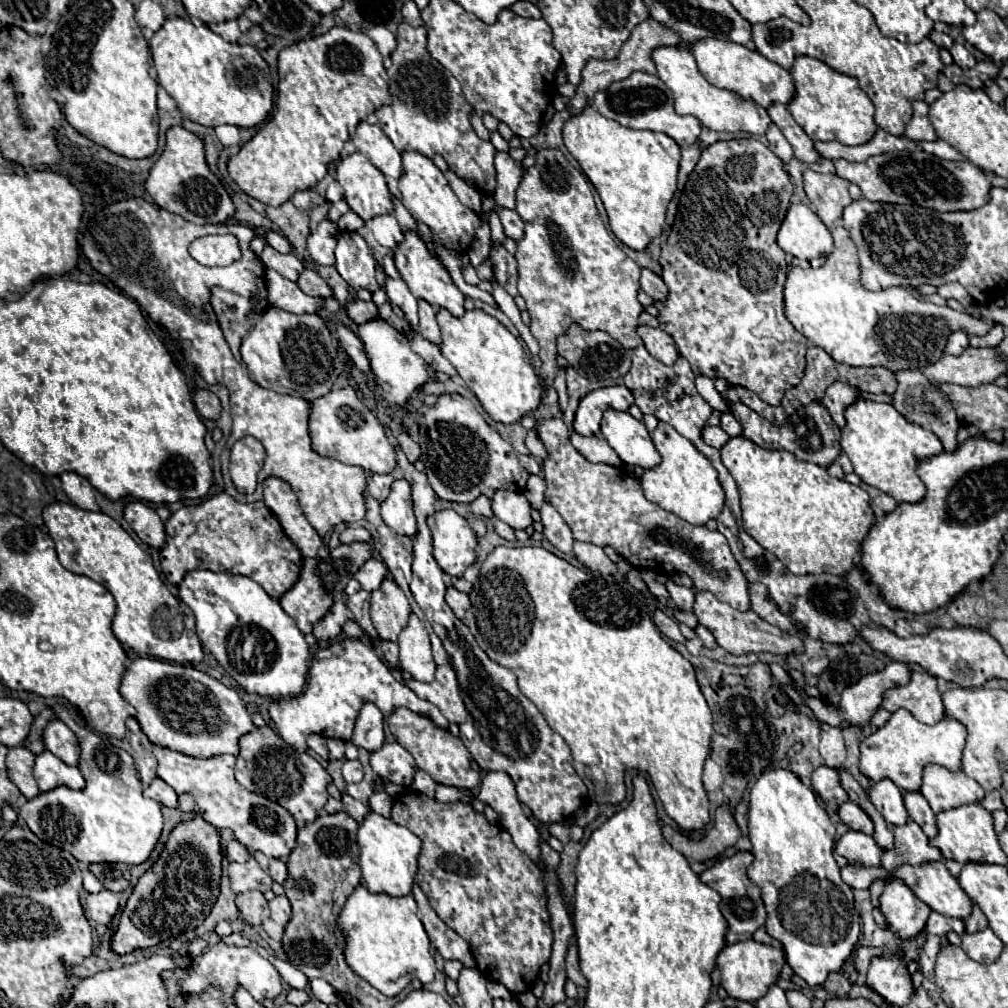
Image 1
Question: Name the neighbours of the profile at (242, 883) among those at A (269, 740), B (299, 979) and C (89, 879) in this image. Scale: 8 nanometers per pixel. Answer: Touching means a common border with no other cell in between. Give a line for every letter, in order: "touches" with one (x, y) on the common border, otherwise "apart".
A: apart
B: apart
C: apart

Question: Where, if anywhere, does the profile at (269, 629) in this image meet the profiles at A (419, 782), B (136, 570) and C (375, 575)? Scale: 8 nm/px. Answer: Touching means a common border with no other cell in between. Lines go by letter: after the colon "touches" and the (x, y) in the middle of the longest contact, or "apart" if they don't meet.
A: apart
B: touches (195, 623)
C: apart

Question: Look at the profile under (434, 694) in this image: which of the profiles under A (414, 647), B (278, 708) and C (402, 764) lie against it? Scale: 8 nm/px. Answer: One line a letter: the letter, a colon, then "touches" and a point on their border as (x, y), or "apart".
A: touches (424, 681)
B: touches (419, 696)
C: apart

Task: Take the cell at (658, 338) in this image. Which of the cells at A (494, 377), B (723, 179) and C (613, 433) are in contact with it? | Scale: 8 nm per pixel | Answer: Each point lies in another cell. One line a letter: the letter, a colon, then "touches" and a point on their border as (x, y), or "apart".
A: apart
B: touches (672, 339)
C: apart

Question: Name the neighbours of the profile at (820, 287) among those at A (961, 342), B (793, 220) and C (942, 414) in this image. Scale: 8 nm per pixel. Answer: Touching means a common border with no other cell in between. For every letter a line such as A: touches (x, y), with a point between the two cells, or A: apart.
A: touches (950, 334)
B: touches (833, 242)
C: touches (909, 369)

